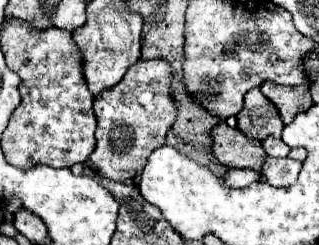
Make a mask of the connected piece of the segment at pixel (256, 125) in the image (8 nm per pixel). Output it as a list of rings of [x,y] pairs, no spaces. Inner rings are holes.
[[[252,88],[244,98],[244,108],[236,116],[238,128],[256,140],[264,140],[268,136],[280,138],[284,122],[280,118],[278,108],[260,92],[260,88]]]

